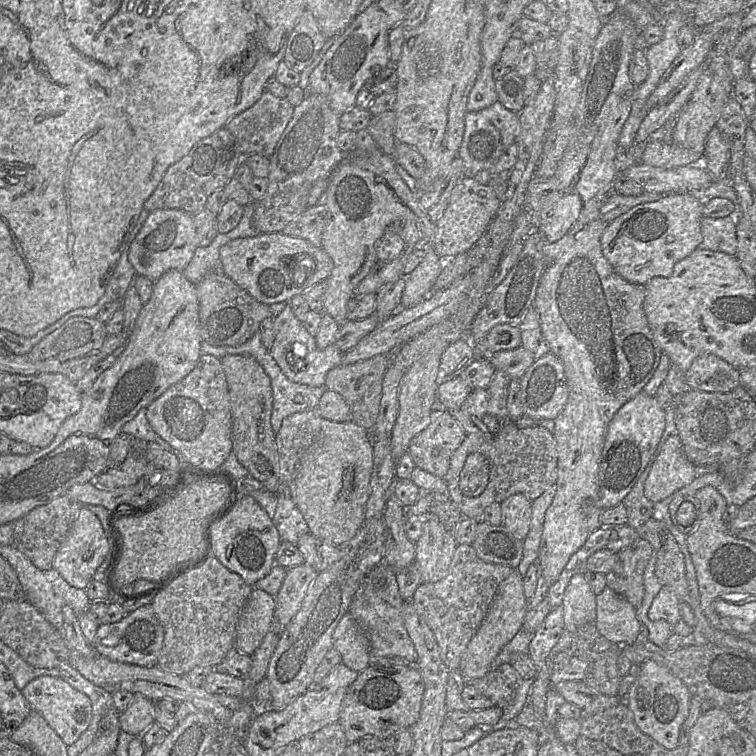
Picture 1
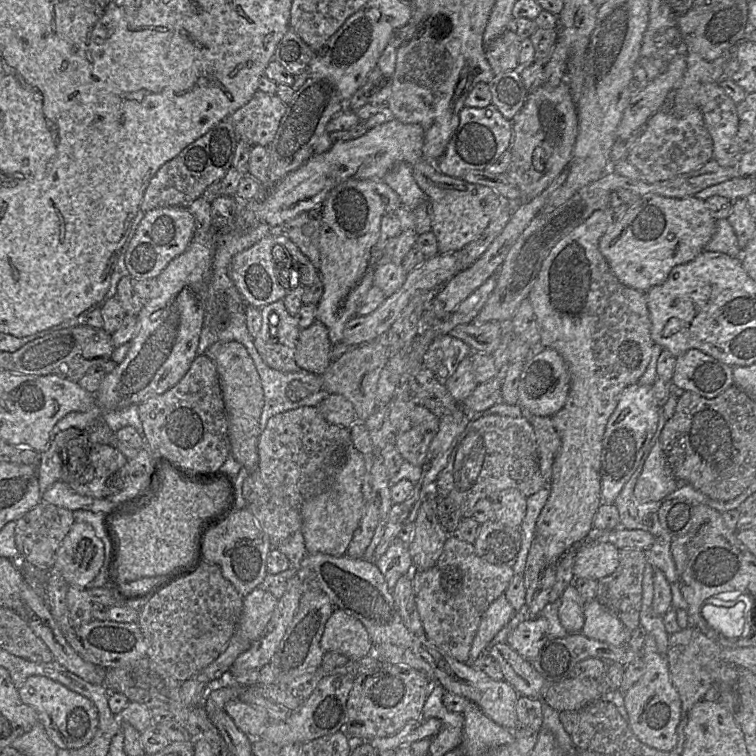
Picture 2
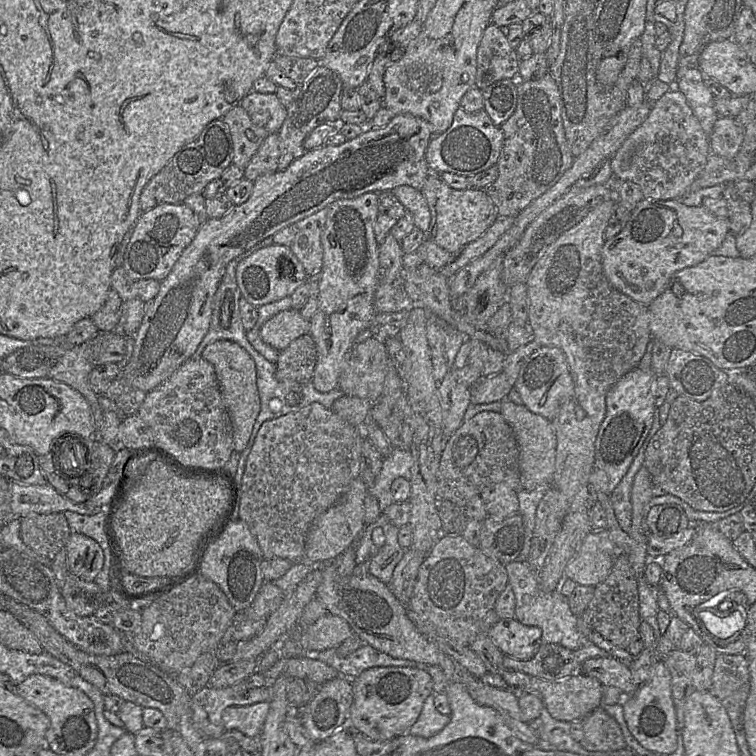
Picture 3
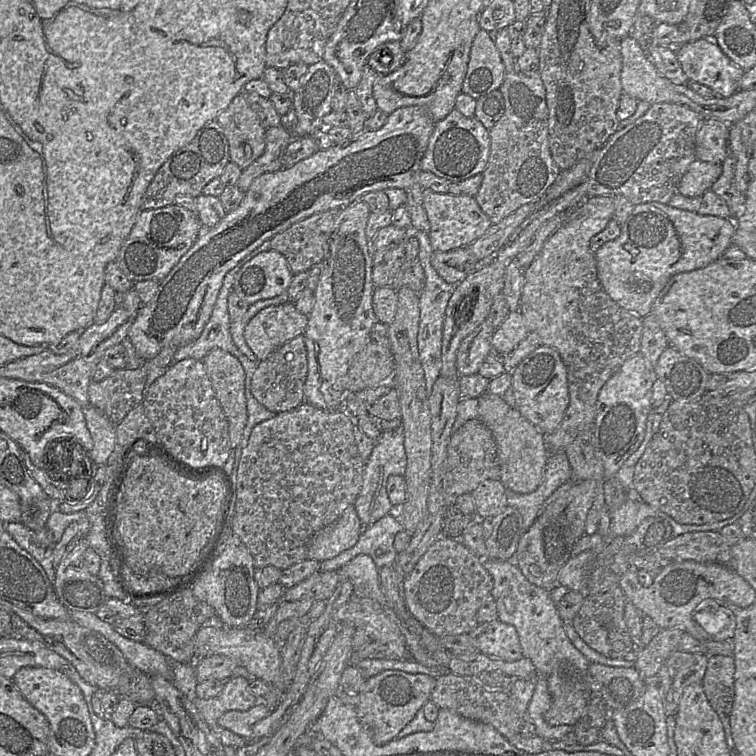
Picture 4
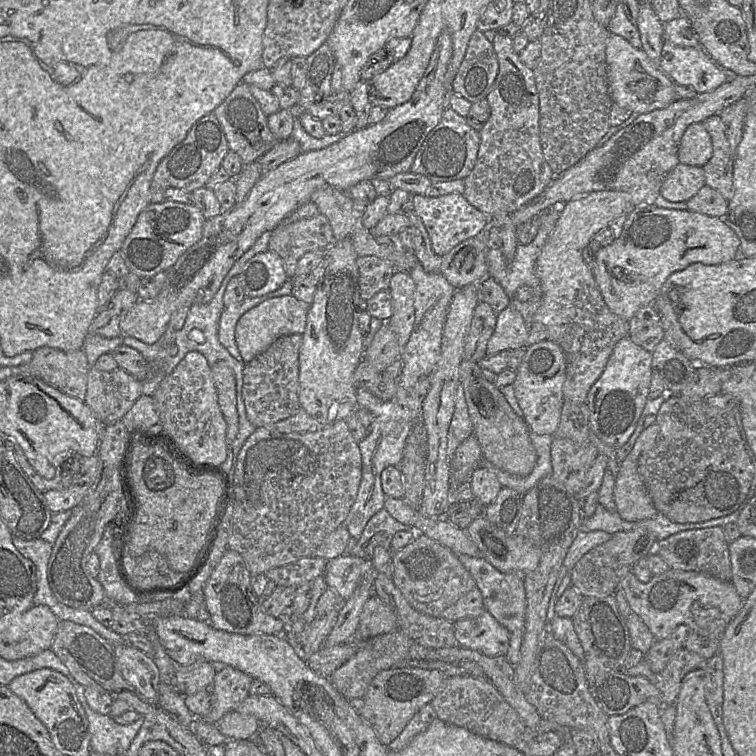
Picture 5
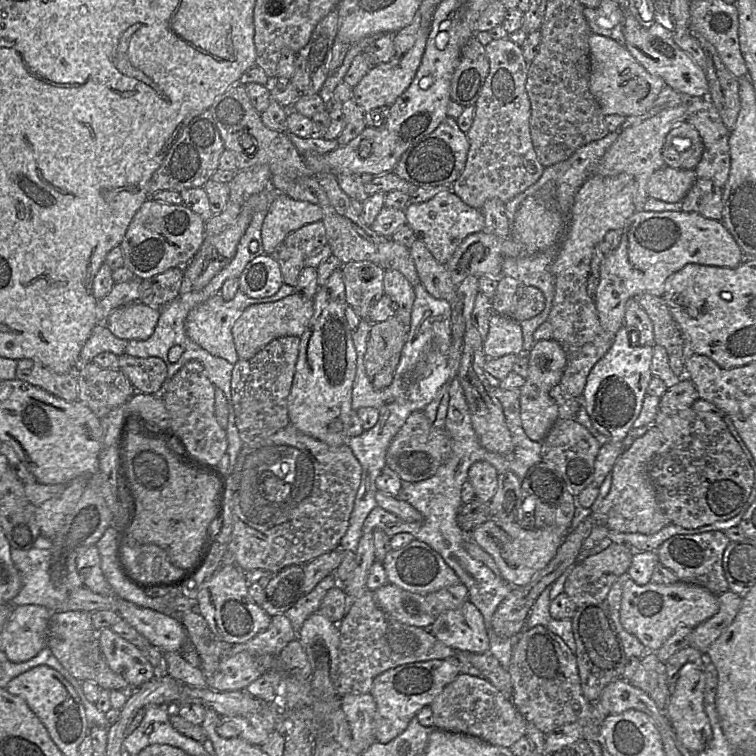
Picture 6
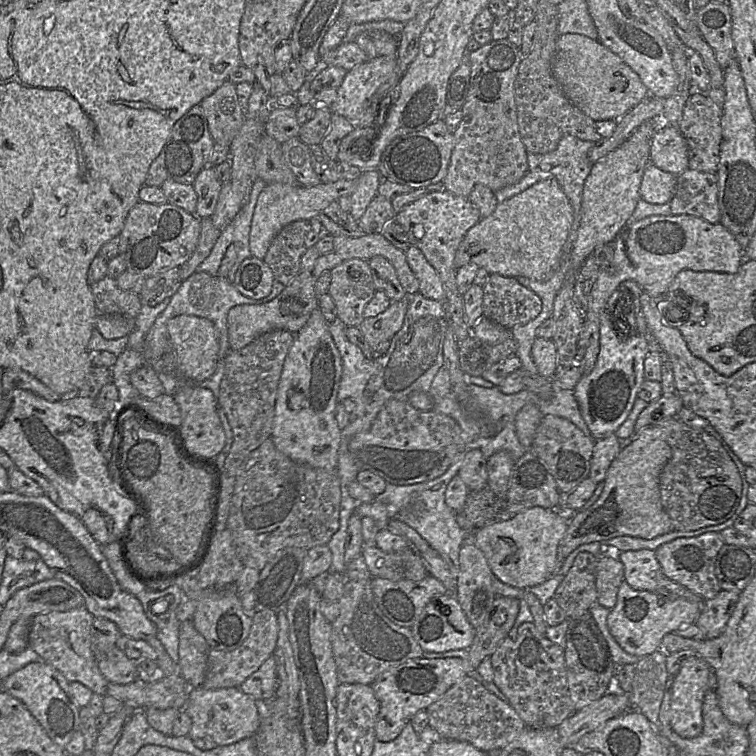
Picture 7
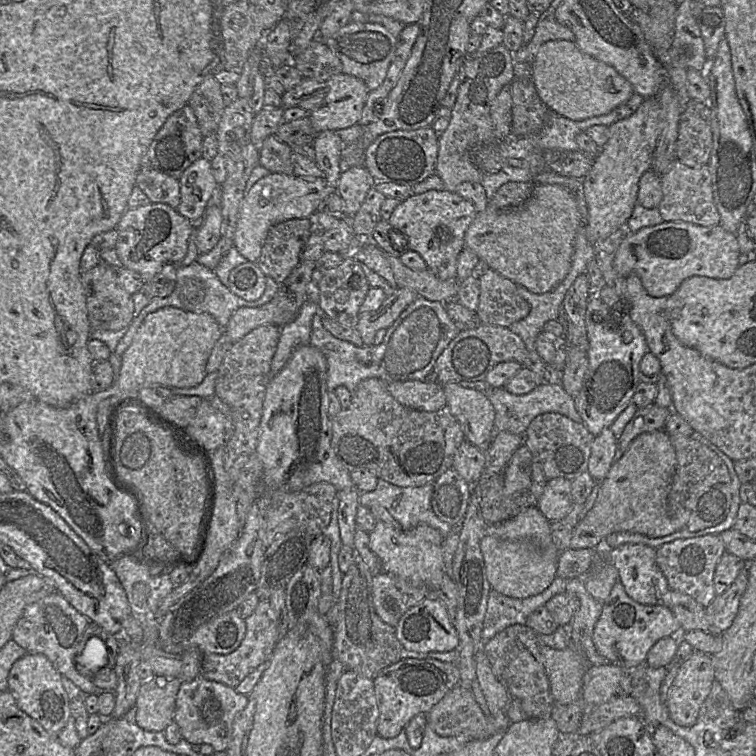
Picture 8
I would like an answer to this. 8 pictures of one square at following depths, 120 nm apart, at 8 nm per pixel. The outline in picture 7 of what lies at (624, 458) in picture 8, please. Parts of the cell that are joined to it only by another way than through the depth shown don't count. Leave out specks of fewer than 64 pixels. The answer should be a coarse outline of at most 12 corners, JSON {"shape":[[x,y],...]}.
{"shape":[[643,428],[603,491],[571,517],[560,562],[584,544],[674,531],[660,497],[671,448]]}

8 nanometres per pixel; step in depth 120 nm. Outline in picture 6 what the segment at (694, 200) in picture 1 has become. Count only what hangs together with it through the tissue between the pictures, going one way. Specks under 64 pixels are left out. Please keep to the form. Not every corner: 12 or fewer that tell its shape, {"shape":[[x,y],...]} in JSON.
{"shape":[[636,210],[600,265],[600,324],[687,264],[735,268],[720,220]]}

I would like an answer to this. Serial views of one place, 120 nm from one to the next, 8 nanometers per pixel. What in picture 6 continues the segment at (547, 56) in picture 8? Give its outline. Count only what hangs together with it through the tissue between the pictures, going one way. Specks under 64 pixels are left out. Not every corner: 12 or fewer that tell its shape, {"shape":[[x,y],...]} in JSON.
{"shape":[[592,33],[589,90],[604,116],[646,113],[665,87]]}

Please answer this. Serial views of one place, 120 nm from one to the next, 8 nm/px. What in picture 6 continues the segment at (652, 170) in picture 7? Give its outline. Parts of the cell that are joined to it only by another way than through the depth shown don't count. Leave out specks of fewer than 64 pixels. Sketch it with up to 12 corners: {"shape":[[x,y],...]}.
{"shape":[[664,166],[650,176],[647,193],[681,202],[697,179],[694,169]]}

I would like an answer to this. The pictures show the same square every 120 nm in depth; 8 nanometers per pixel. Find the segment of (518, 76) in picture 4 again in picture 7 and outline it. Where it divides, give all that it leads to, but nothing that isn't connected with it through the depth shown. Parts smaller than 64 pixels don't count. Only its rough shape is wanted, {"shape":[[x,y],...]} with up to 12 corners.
{"shape":[[508,39],[469,52],[470,88],[444,189],[518,183],[528,152]]}

